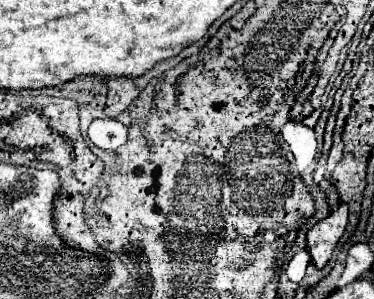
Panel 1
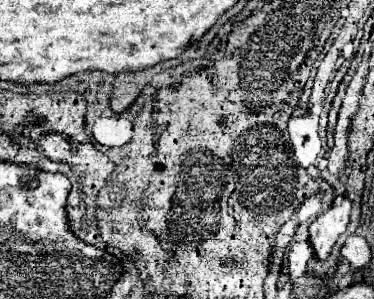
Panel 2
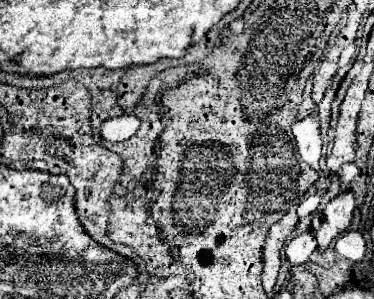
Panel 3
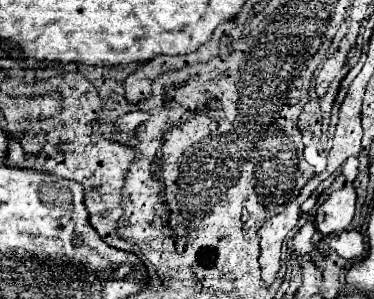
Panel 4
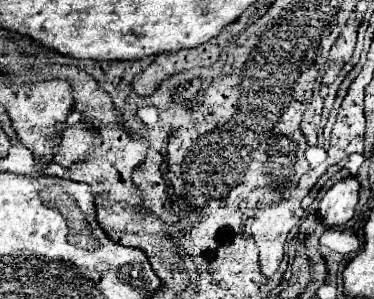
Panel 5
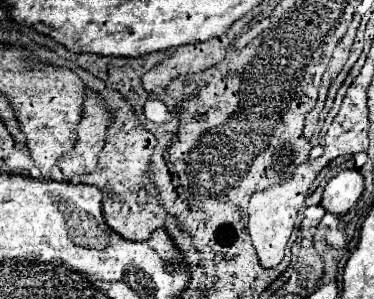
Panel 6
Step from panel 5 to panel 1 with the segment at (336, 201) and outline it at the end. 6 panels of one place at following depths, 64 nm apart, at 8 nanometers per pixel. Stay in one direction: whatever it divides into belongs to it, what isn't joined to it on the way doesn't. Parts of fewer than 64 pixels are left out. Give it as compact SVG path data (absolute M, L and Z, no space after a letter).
M338 204L336 212L328 214L322 222L314 224L306 232L306 250L308 250L316 270L322 270L328 264L328 260L332 258L332 252L334 252L338 240L342 238L346 224L348 224L348 206Z

